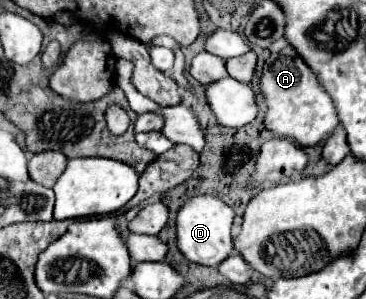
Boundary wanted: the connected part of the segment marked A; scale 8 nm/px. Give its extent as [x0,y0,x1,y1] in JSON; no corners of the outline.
[261,45,339,145]

